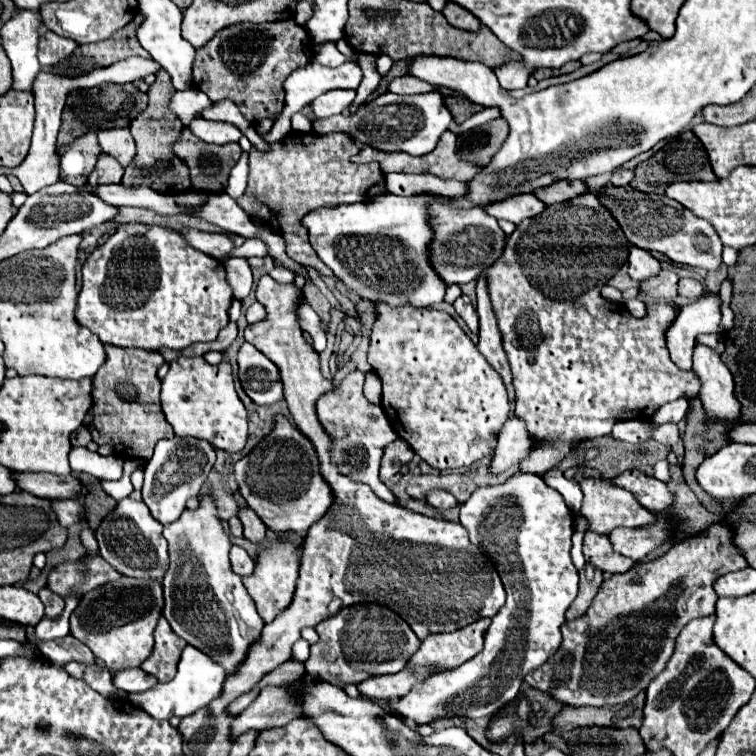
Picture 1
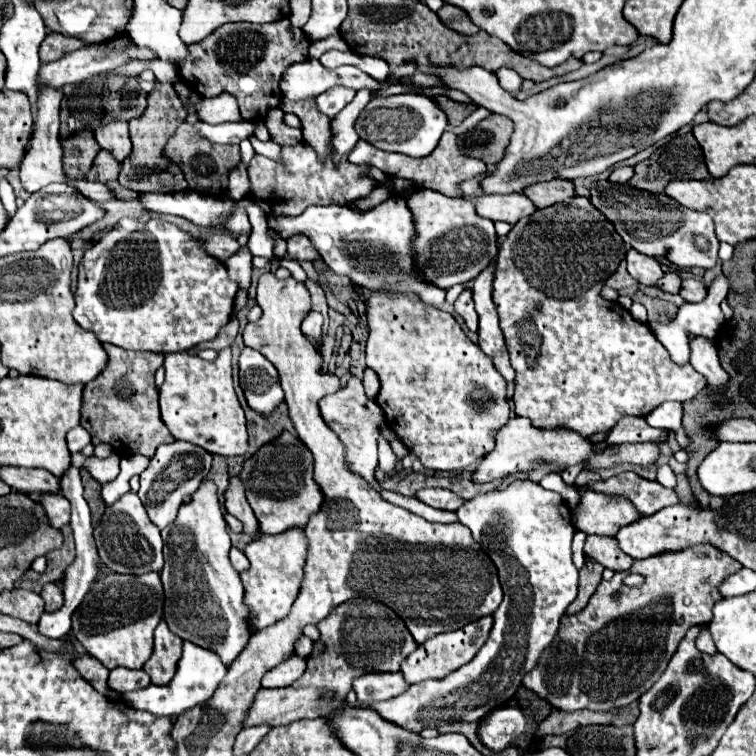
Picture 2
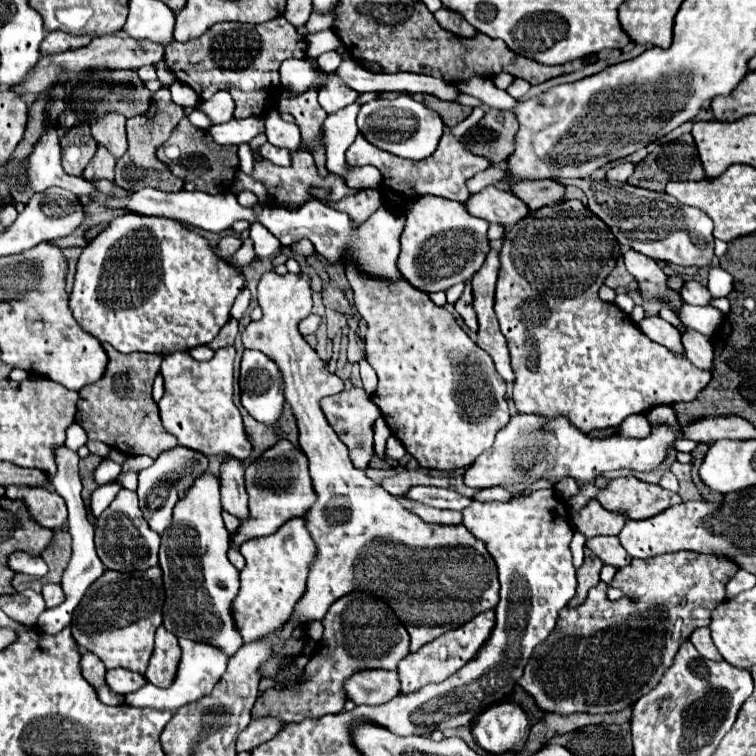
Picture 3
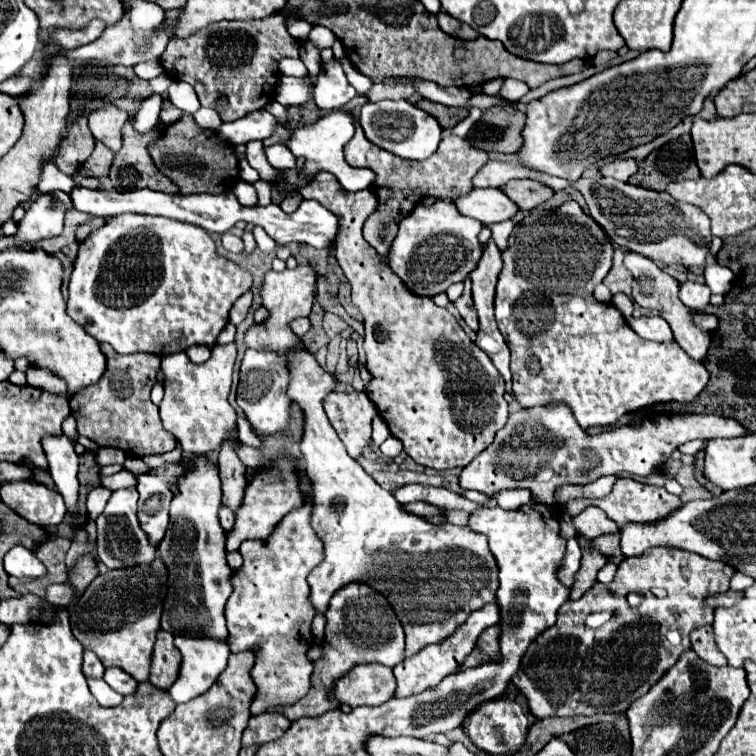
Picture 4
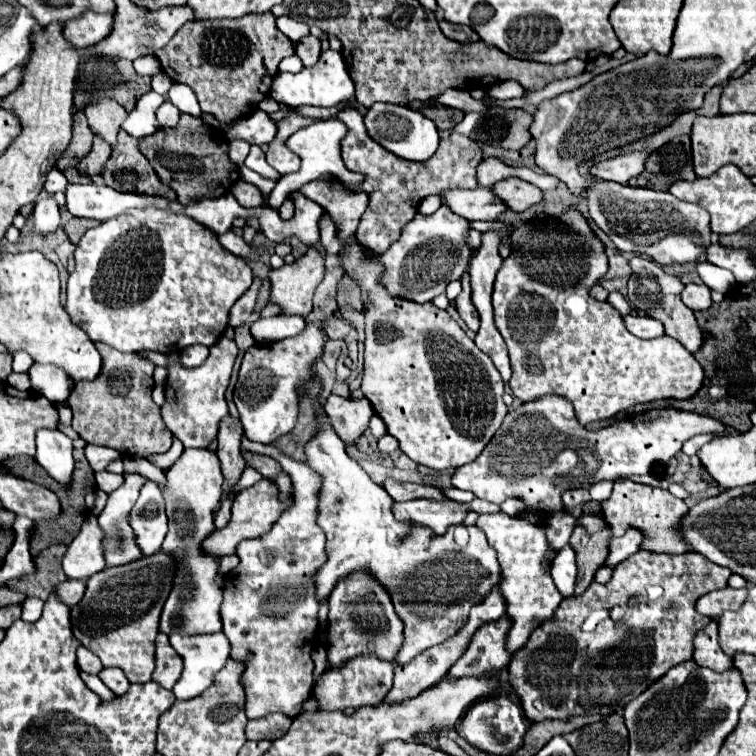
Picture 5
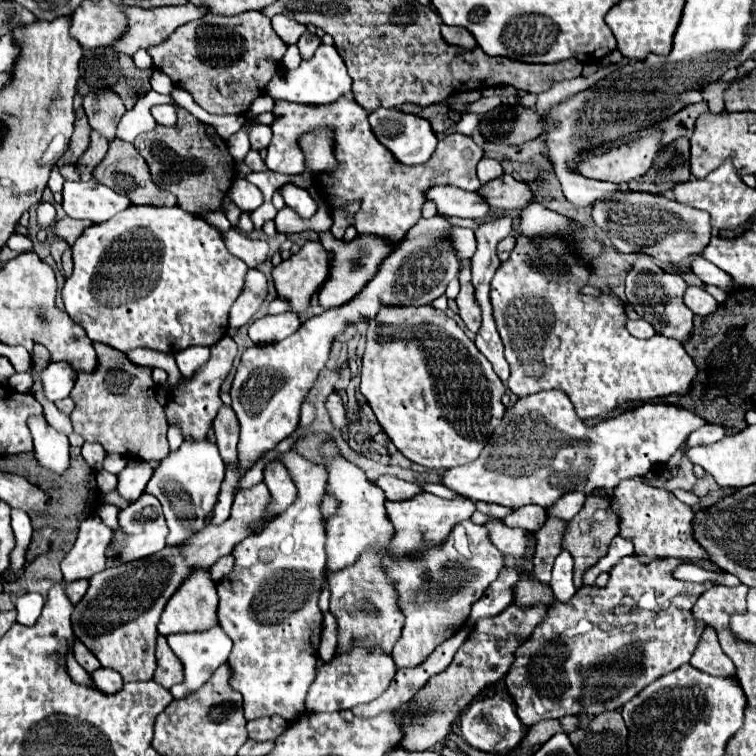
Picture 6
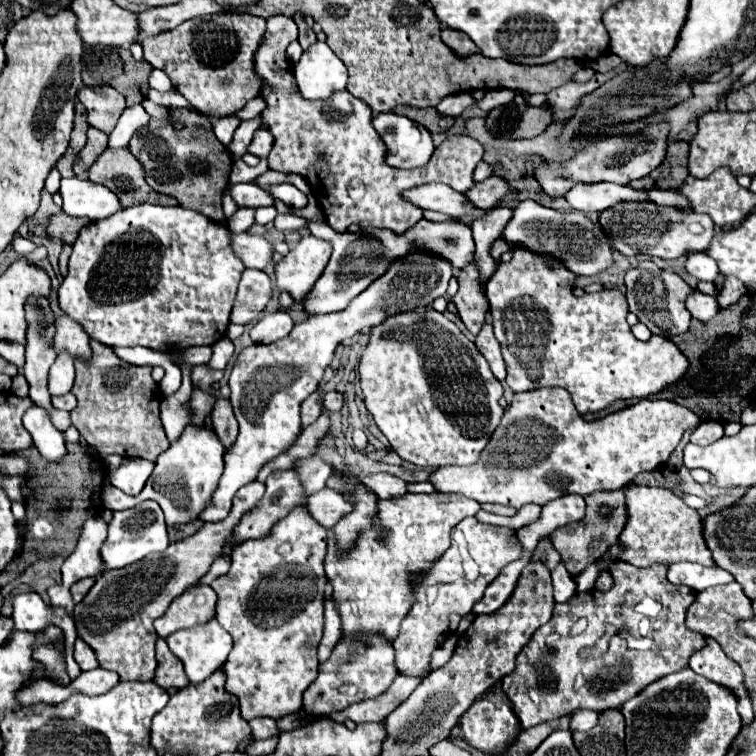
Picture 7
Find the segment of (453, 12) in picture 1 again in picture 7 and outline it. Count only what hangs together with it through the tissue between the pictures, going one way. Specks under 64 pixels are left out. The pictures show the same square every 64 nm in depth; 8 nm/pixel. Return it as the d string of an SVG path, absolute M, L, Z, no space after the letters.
M442 30L442 42L452 48L452 52L456 52L460 58L466 58L470 54L476 54L478 48L476 44L462 32L456 32L456 30Z

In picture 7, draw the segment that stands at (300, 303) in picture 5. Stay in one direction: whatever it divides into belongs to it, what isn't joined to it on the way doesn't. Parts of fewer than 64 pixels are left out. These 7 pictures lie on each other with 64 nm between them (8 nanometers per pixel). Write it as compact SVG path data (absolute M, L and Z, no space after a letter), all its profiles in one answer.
M314 236L302 238L278 264L276 284L280 290L288 290L296 302L302 302L314 282L320 278L328 264L332 246Z

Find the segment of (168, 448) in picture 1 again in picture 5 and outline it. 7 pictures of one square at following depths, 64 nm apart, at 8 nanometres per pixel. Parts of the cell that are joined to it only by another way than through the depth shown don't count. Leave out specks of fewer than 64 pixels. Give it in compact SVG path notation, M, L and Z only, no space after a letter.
M156 482L144 484L144 488L140 490L140 498L132 506L128 522L136 532L136 544L140 546L140 552L144 552L144 556L156 554L168 532L164 498Z

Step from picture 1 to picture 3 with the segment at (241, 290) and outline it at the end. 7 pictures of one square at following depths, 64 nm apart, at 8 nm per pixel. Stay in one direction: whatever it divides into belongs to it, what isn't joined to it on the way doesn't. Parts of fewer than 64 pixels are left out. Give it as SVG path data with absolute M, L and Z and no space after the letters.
M246 238L246 240L244 240L244 244L242 244L242 248L240 248L240 250L234 254L232 266L236 266L236 268L242 268L242 266L246 266L248 262L252 262L252 258L256 258L254 244L252 244L252 240L250 240L250 238Z

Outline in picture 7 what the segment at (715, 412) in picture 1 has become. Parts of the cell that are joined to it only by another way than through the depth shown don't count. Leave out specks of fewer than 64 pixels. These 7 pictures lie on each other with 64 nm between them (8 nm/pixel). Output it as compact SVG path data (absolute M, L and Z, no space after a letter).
M650 260L626 272L626 298L630 312L636 314L638 320L650 328L652 334L658 336L676 336L688 330L692 316L686 310L684 300L690 292L692 288L678 274L664 272Z

